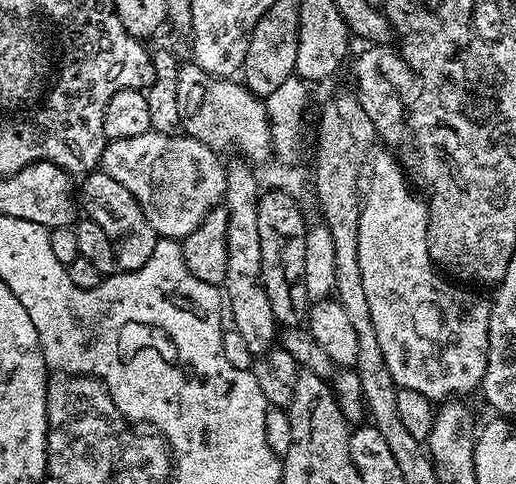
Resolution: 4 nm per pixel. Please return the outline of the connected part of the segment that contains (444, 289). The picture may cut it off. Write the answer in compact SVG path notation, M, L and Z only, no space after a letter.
M380 155L375 159L376 156L370 163L372 176L369 179L367 176L362 191L358 221L358 269L362 271L362 290L366 293L366 302L370 304L370 321L374 321L374 333L378 333L378 345L382 345L386 369L390 369L390 377L394 377L397 387L415 389L427 399L448 401L453 397L468 397L464 395L470 394L475 387L477 390L484 382L491 302L475 295L472 292L475 290L449 281L437 270L428 252L427 202L415 190L412 192L408 188L404 180L405 168L398 162L397 156L395 159L392 155Z

